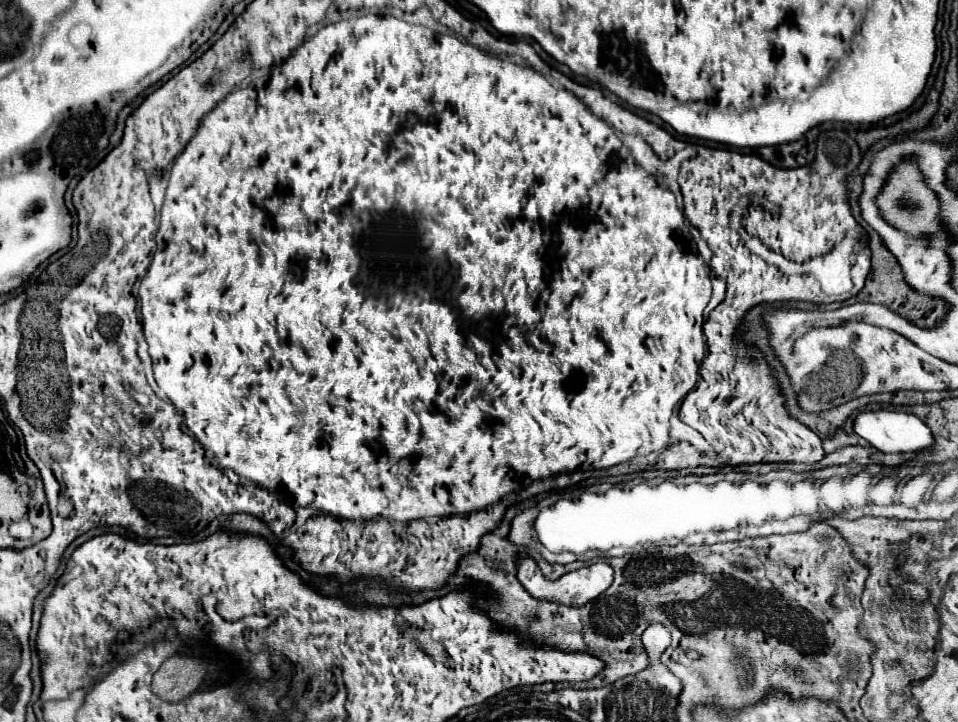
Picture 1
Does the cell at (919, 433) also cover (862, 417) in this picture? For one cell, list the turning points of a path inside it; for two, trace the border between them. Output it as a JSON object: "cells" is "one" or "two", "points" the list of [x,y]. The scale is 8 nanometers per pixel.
{"cells":"one","points":[[865,420]]}

